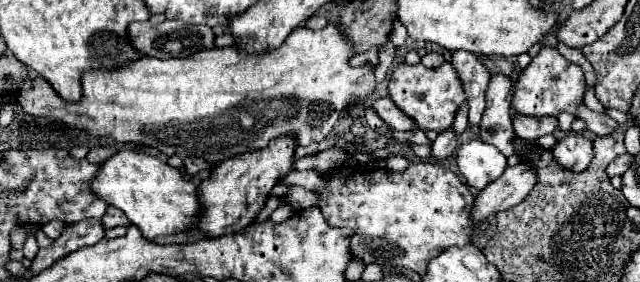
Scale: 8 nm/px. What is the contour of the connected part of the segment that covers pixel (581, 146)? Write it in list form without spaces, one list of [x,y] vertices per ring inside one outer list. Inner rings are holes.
[[[570,134],[554,146],[552,156],[564,168],[574,170],[574,172],[582,172],[592,162],[594,150],[592,150],[590,140],[586,140],[584,136],[578,136],[578,134]]]

